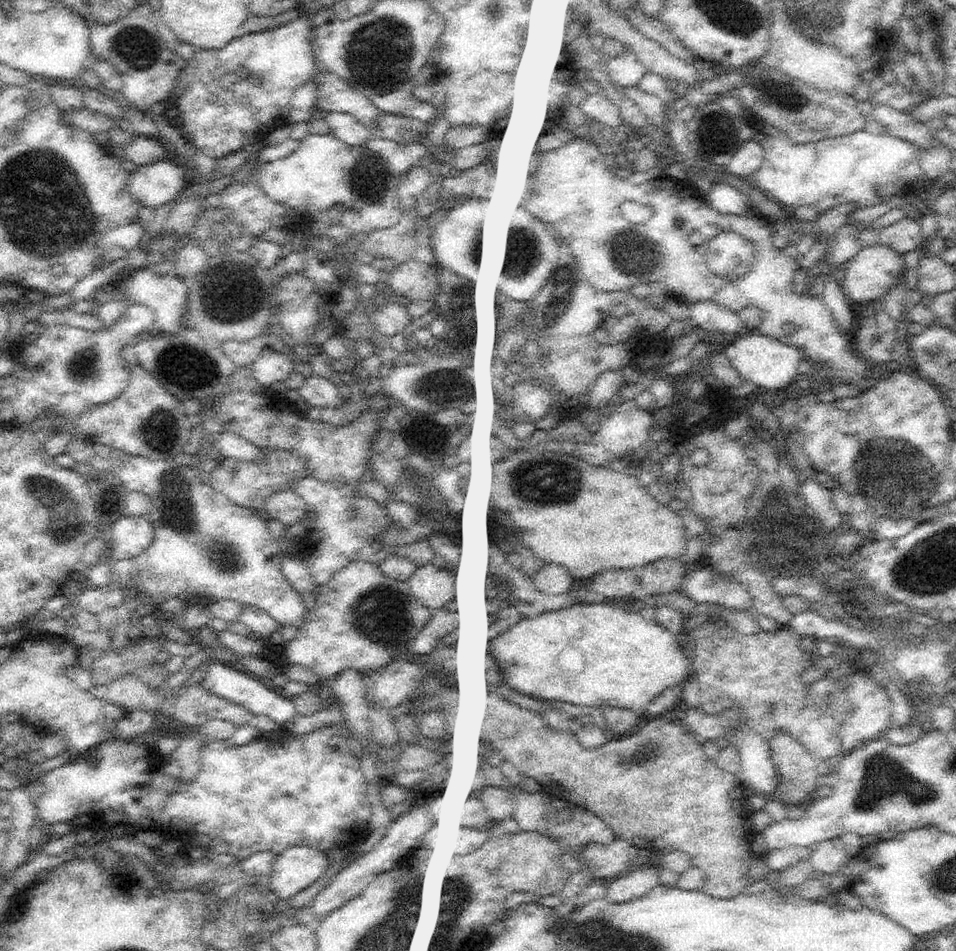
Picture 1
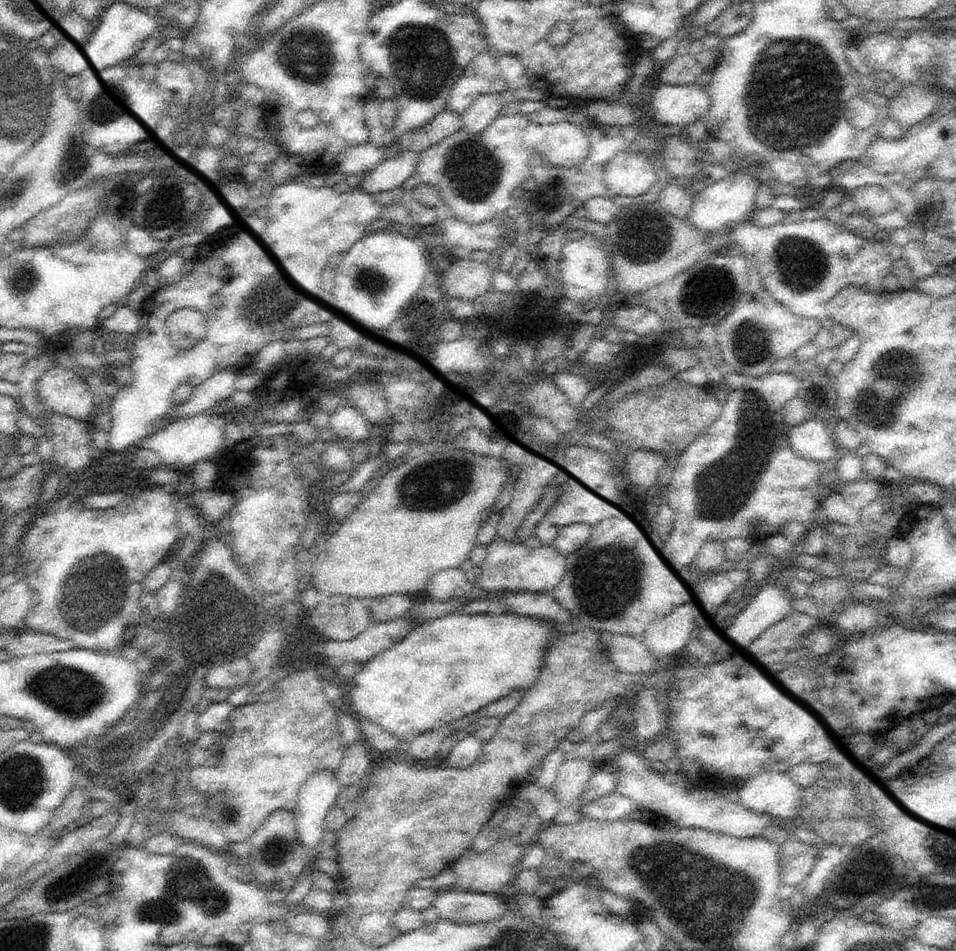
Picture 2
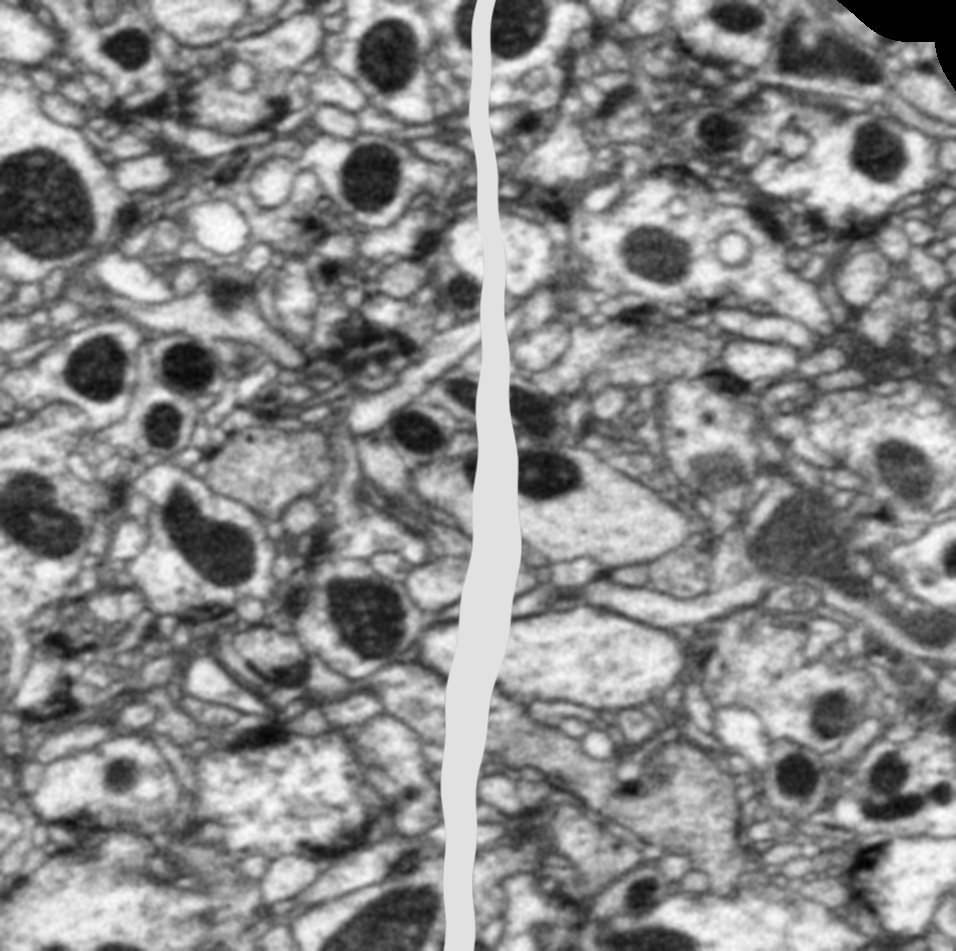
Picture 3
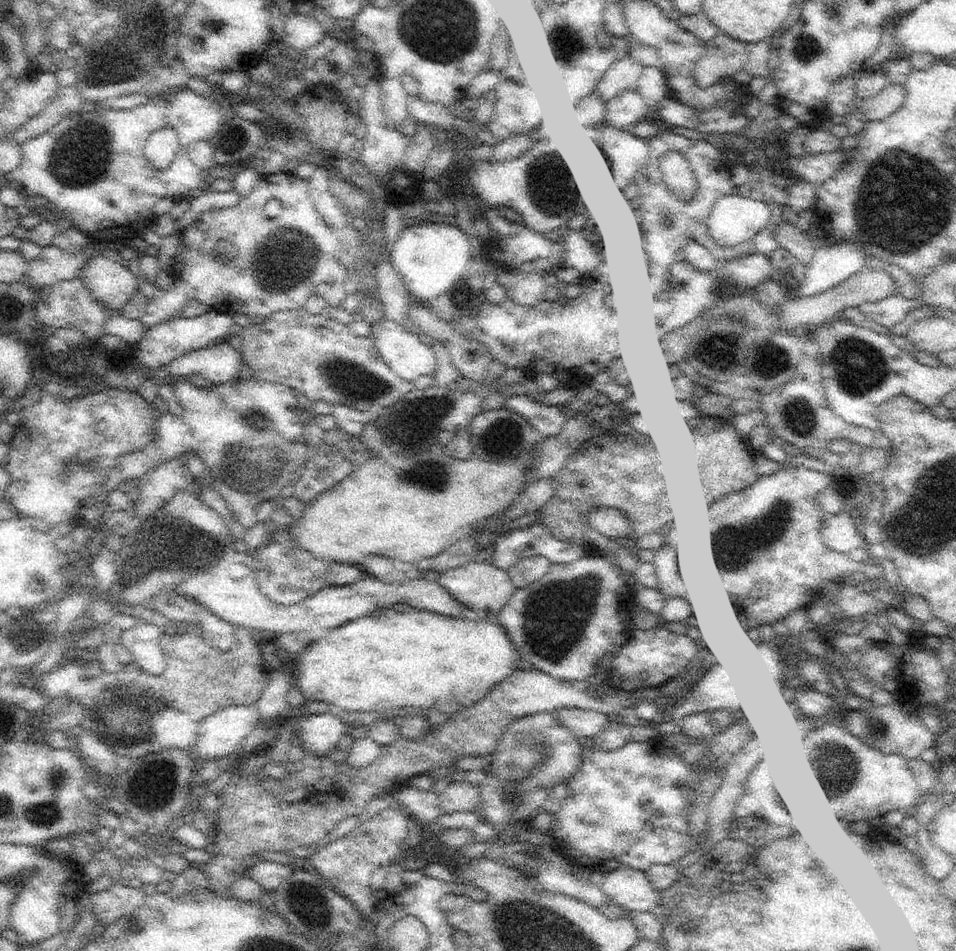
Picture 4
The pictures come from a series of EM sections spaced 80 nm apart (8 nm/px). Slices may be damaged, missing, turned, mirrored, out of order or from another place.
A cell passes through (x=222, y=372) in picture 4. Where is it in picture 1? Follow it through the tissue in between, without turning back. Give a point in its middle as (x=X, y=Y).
(x=760, y=358)

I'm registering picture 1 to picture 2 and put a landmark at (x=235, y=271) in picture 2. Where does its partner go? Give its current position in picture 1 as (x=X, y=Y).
(x=672, y=215)

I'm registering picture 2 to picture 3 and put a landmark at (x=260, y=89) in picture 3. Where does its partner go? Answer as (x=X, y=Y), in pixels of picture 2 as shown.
(x=547, y=52)

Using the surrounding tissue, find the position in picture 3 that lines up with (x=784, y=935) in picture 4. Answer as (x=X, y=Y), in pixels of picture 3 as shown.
(x=134, y=927)

